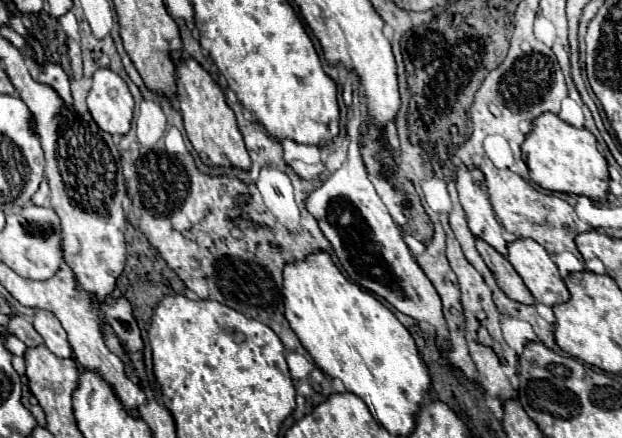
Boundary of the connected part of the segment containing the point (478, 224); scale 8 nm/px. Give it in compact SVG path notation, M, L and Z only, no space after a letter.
M461 165L457 169L455 183L457 183L459 199L465 209L471 233L475 237L481 237L489 245L493 245L501 255L505 255L507 241L503 239L503 227L495 219L495 211L489 201L483 173L477 167L467 169Z

